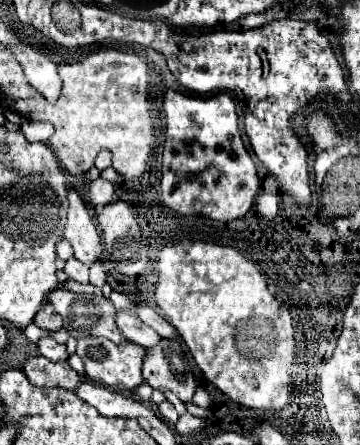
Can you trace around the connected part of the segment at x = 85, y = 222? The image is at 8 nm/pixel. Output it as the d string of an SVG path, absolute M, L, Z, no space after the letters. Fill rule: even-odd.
M74 188L68 190L68 218L66 218L64 238L70 242L74 256L86 266L100 260L102 256L100 234L88 214L84 200Z

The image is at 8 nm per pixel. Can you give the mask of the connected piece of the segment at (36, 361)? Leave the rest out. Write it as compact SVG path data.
M38 356L32 358L24 364L24 374L34 386L40 388L66 388L66 390L76 390L80 378L78 374L70 368L68 362L48 362L48 358Z

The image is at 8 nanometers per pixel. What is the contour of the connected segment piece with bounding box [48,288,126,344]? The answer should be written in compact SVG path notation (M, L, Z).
M58 288L48 294L48 302L64 318L64 330L68 330L72 338L78 340L90 334L104 336L114 344L124 344L126 338L116 326L116 308L108 298L74 294L66 288Z

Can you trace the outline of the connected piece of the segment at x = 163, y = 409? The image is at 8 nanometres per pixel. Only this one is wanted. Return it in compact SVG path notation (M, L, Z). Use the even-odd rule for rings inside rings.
M164 400L162 404L158 404L158 412L162 414L162 418L164 418L164 422L166 424L176 424L176 420L178 420L178 412L174 410L174 406L168 402L168 400Z

